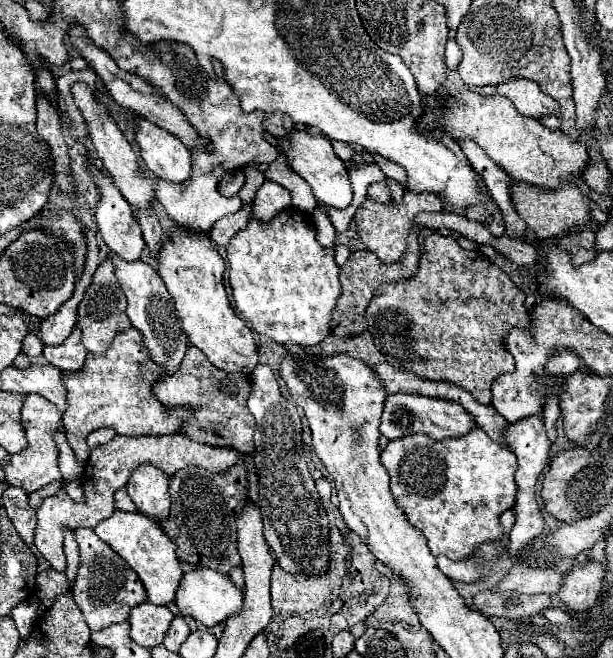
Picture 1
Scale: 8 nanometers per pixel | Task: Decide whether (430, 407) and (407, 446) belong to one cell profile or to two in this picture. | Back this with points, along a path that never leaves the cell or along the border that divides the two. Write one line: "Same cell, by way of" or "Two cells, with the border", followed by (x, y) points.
Two cells, with the border (391, 440), (409, 437), (413, 434), (424, 434), (434, 439), (434, 441), (445, 441), (451, 438), (463, 437), (474, 429), (479, 428)

